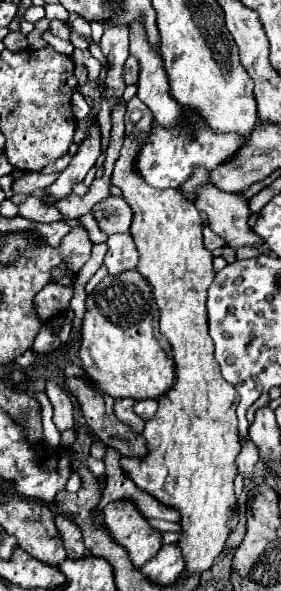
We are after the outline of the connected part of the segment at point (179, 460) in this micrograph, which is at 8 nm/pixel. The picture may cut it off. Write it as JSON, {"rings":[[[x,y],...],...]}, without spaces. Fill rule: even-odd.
{"rings":[[[133,97],[127,103],[125,143],[115,163],[113,183],[123,191],[123,197],[133,209],[133,223],[129,231],[139,251],[137,271],[149,281],[153,289],[153,297],[159,307],[159,329],[171,345],[177,381],[169,393],[159,397],[159,409],[155,417],[145,423],[143,437],[147,441],[147,455],[143,459],[123,457],[121,465],[139,489],[155,497],[165,507],[179,511],[181,533],[177,545],[185,559],[183,575],[193,575],[193,573],[205,573],[211,567],[213,559],[223,551],[225,541],[231,533],[229,521],[233,517],[233,507],[235,507],[233,479],[237,475],[235,459],[241,451],[236,416],[240,397],[237,391],[223,379],[223,375],[219,375],[219,365],[215,363],[213,343],[207,331],[205,301],[207,301],[207,289],[215,277],[215,269],[213,269],[211,251],[203,247],[201,215],[193,203],[187,203],[187,199],[183,199],[181,191],[155,191],[155,187],[147,187],[147,183],[143,183],[143,179],[135,175],[135,167],[131,167],[131,163],[135,163],[135,155],[139,155],[139,147],[147,141],[147,135],[151,135],[151,127],[153,127],[151,111],[137,97]]]}

